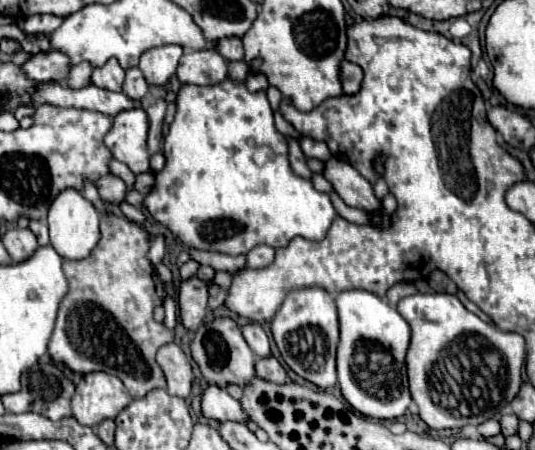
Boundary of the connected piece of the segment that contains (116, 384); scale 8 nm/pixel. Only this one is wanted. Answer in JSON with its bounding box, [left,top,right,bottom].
[71,372,131,428]

